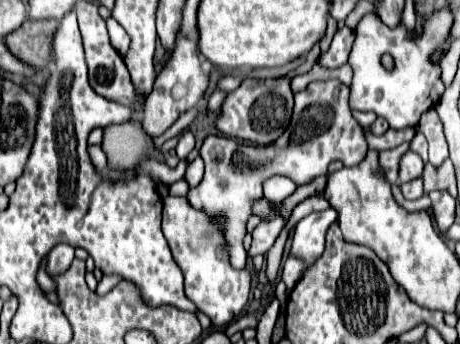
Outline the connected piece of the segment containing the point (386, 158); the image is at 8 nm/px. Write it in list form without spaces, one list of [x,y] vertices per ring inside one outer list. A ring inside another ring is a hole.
[[[405,142],[405,144],[401,144],[401,146],[393,148],[393,150],[379,152],[379,164],[381,164],[381,168],[385,170],[387,180],[389,180],[391,184],[395,184],[397,178],[399,178],[399,162],[401,162],[401,156],[403,156],[405,152],[409,152],[409,142]]]

